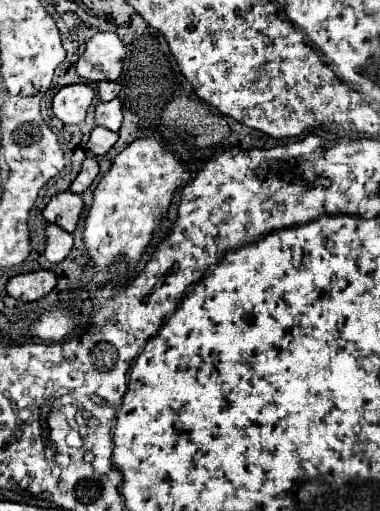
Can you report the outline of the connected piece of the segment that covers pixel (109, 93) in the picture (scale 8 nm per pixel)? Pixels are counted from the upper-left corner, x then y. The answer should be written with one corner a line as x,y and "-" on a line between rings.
100,81
96,83
96,89
98,89
100,101
112,101
120,93
120,85
114,81

